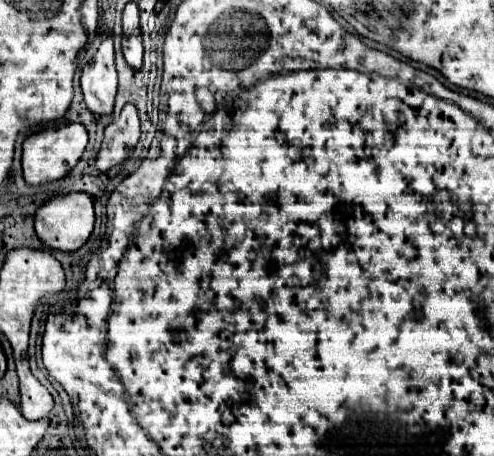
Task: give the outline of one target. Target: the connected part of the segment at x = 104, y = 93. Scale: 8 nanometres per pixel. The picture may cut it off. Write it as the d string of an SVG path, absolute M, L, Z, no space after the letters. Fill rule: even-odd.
M106 37L94 59L82 69L80 77L84 101L94 115L112 115L118 91L118 75L114 67L112 37Z

